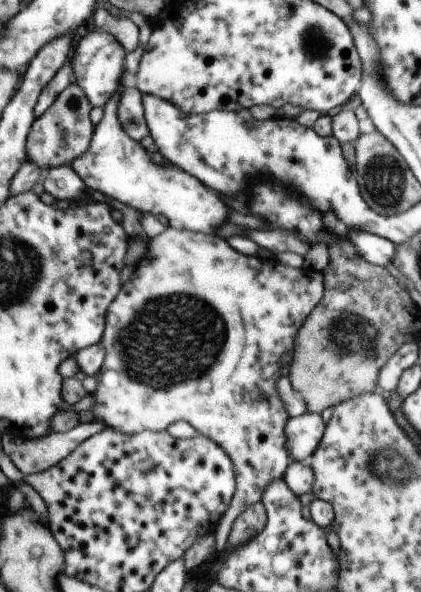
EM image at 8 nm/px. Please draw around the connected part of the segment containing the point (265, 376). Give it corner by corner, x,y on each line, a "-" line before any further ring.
168,226
151,238
145,235
143,237
146,237
144,255
137,260
134,267
130,268
122,290
118,292
115,298
115,304
111,304
111,316
107,316
107,336
102,336
98,342
104,348
104,359
94,376
96,387
91,394
94,398
94,405
91,409
93,421
101,423
108,429
115,429
117,432
127,435
137,434
141,431
162,431
174,422
183,421
192,425
199,435
210,437
212,441
219,444
227,452
227,456
234,464
237,490
234,498
231,499
230,506
227,507
225,514
222,516
221,523
218,524
218,530
214,532
216,550
217,553
220,553
225,548
229,536
228,531
233,521
250,504
261,500
262,492
268,484
275,479
282,479
289,462
291,462
289,452
285,452
285,446
283,446
283,442
285,442
283,424
287,420
287,414
285,414
281,402
277,400
275,380
277,380
279,368
281,368
279,358
283,356
283,352
289,352
293,348
295,332
324,295
323,274
309,267
294,269
282,265
275,257
257,260
254,255
243,256
243,254
231,250
231,247
223,242
224,239
217,235
207,235
202,232
194,233
193,231
174,229

